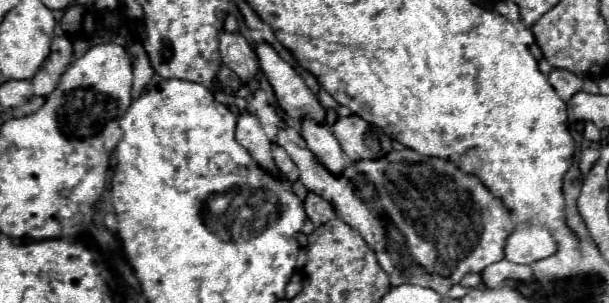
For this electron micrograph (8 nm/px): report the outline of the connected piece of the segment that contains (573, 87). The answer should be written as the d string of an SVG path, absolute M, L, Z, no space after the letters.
M552 68L552 72L548 74L548 80L556 88L556 92L562 100L572 98L572 94L576 94L580 90L580 78L570 70Z

